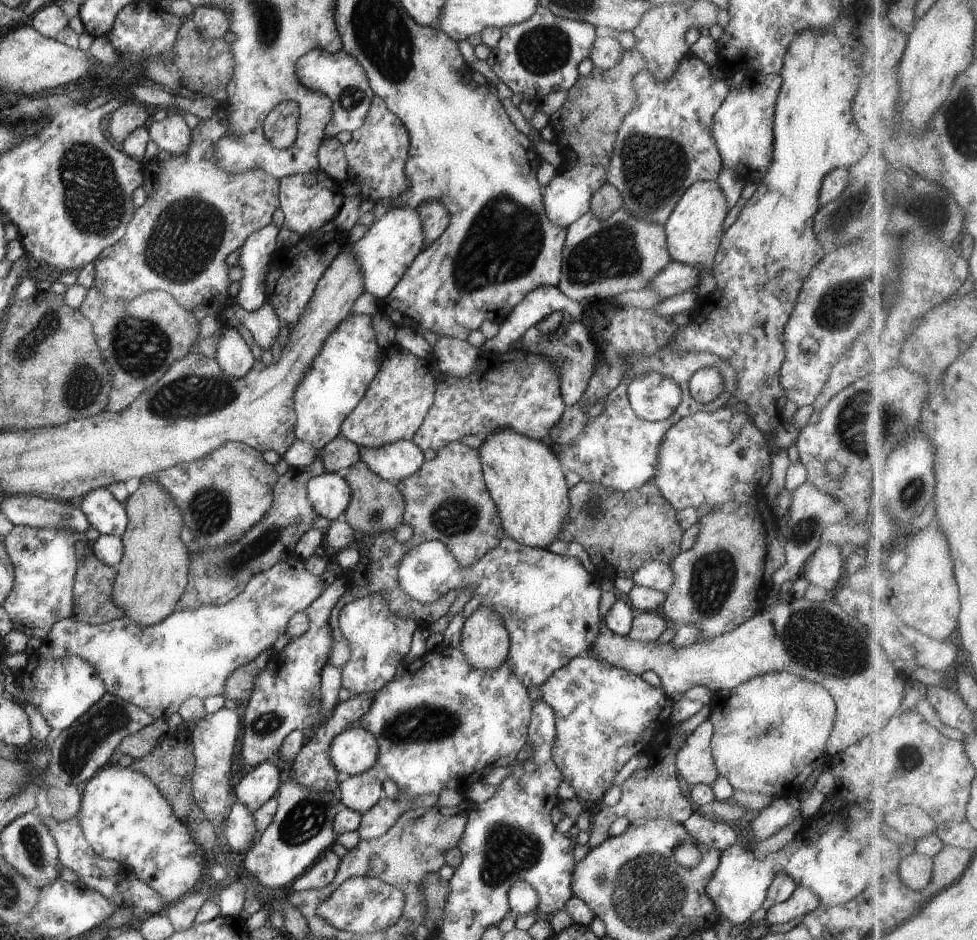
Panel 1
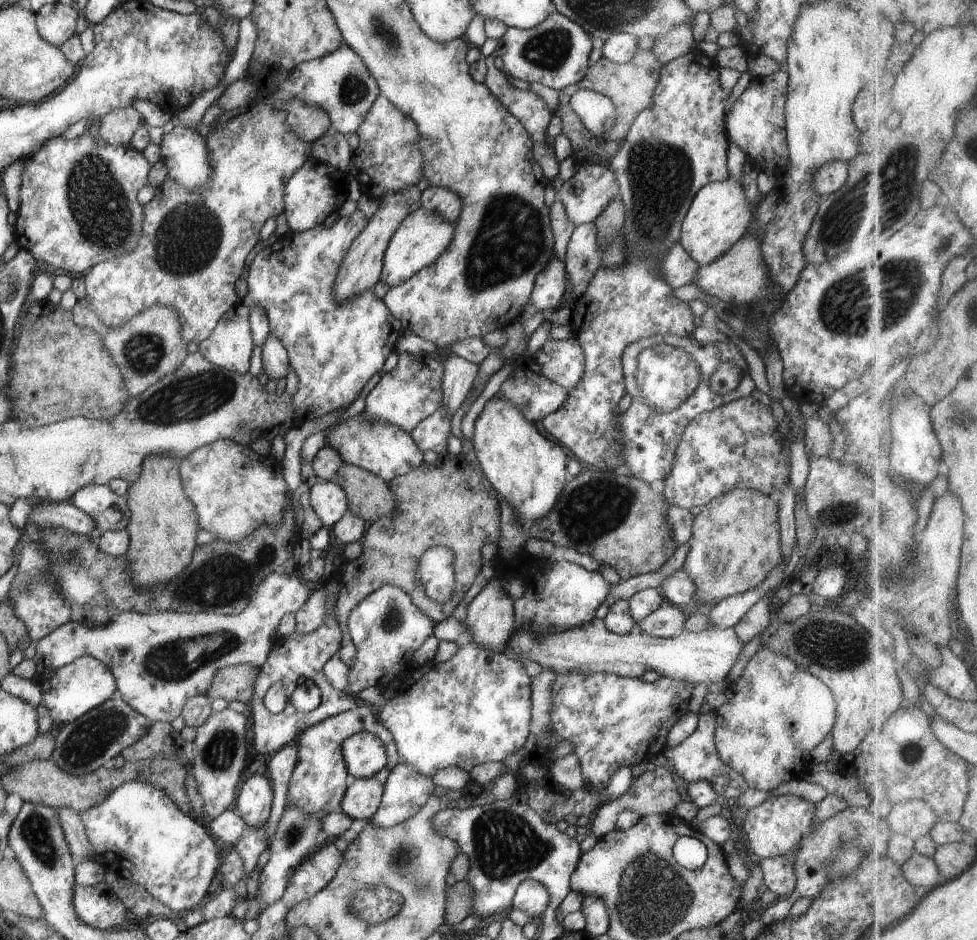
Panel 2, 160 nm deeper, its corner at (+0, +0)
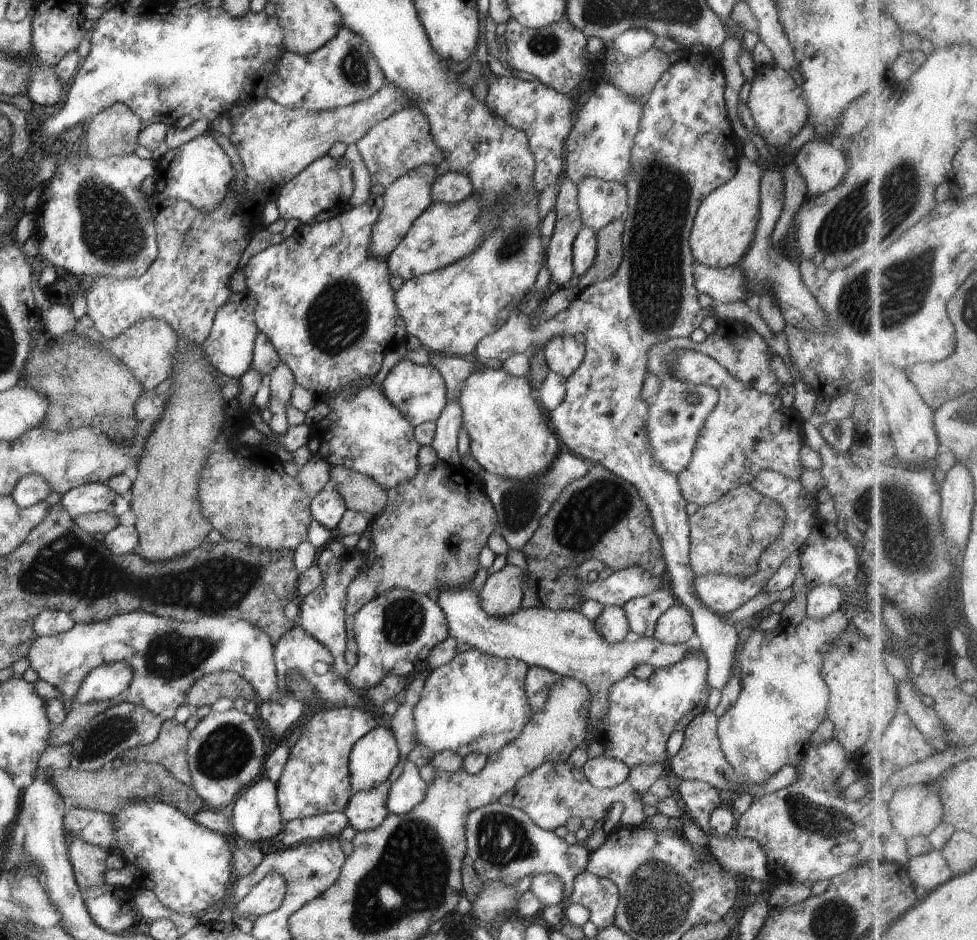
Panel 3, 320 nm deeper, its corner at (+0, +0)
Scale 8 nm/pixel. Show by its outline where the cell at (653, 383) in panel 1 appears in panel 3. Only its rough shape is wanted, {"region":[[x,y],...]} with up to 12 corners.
{"region":[[712,357],[671,371],[718,389],[677,479],[699,507],[766,469],[800,479],[804,419]]}

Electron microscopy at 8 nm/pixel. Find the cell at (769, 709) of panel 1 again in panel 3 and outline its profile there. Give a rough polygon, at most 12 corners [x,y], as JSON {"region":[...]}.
{"region":[[842,610],[780,621],[739,650],[717,719],[744,783],[796,766],[827,718],[821,673]]}

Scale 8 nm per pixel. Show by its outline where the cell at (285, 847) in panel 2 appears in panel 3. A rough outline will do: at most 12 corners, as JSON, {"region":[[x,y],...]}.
{"region":[[266,875],[232,908],[233,918],[274,912],[286,881]]}

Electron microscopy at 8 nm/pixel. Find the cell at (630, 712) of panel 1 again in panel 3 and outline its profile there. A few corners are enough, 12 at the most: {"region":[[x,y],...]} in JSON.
{"region":[[700,645],[609,688],[595,740],[629,768],[708,709]]}

